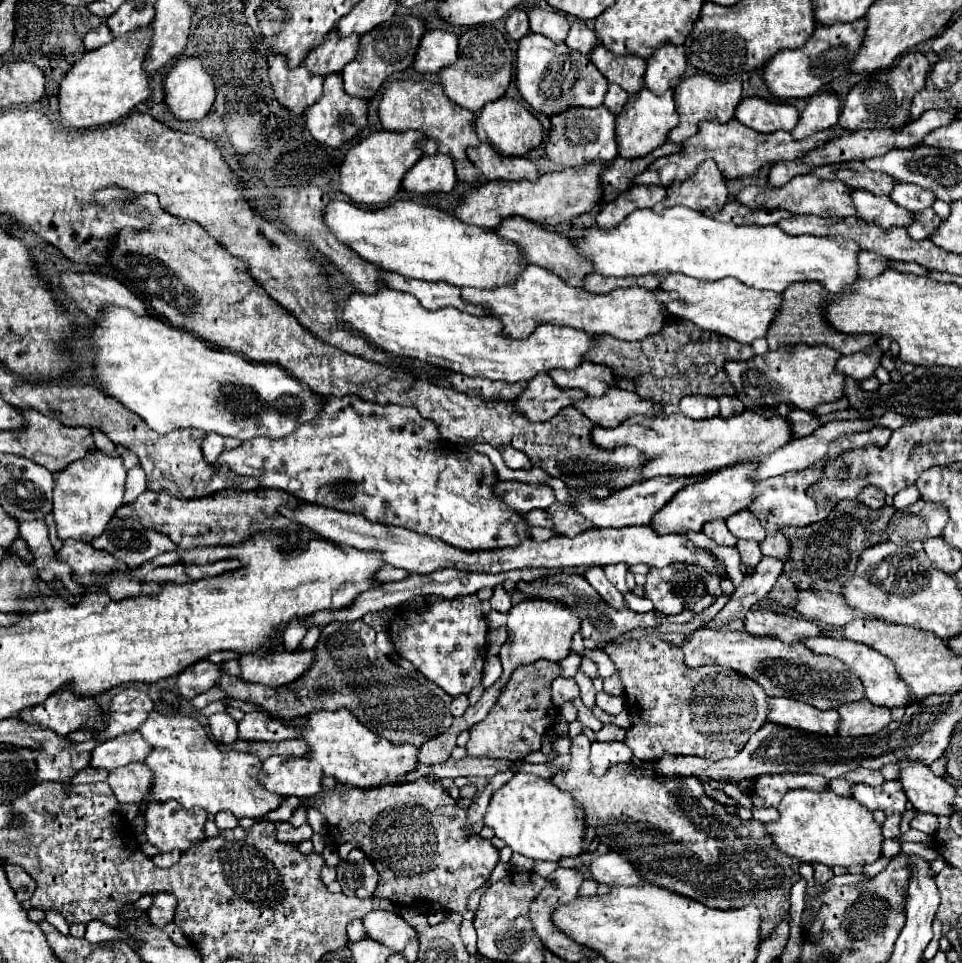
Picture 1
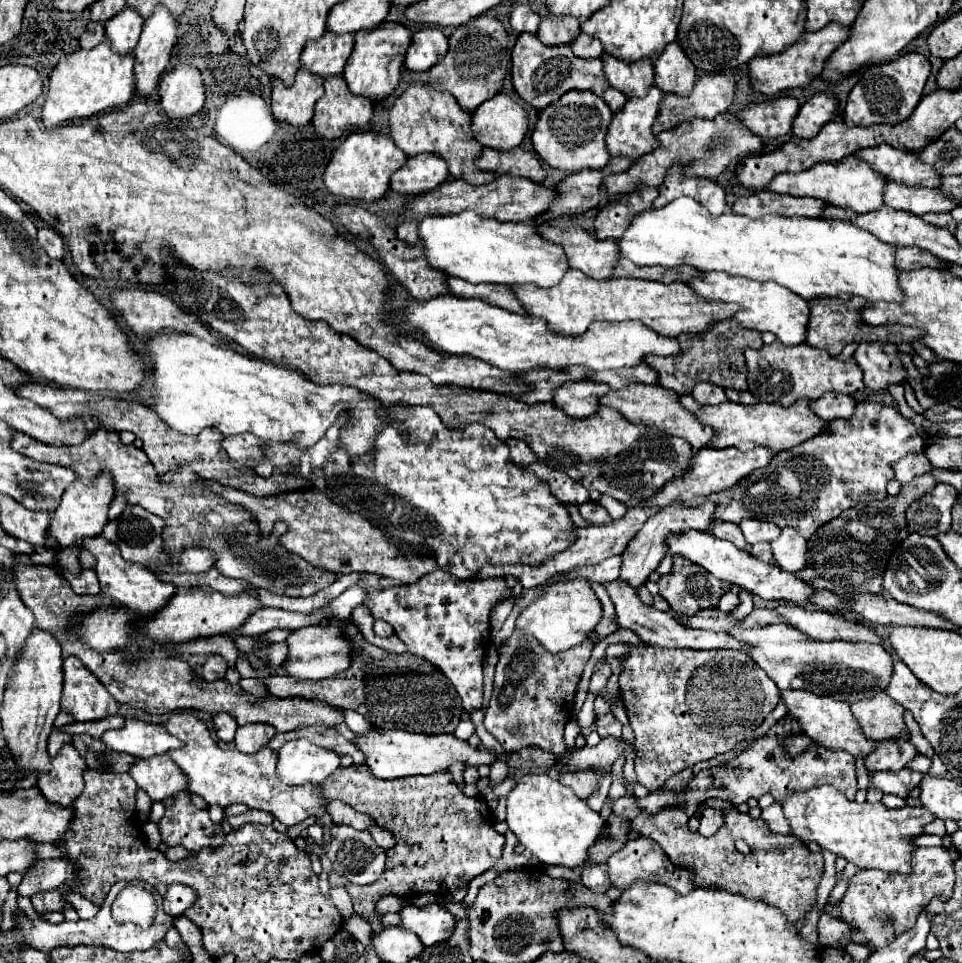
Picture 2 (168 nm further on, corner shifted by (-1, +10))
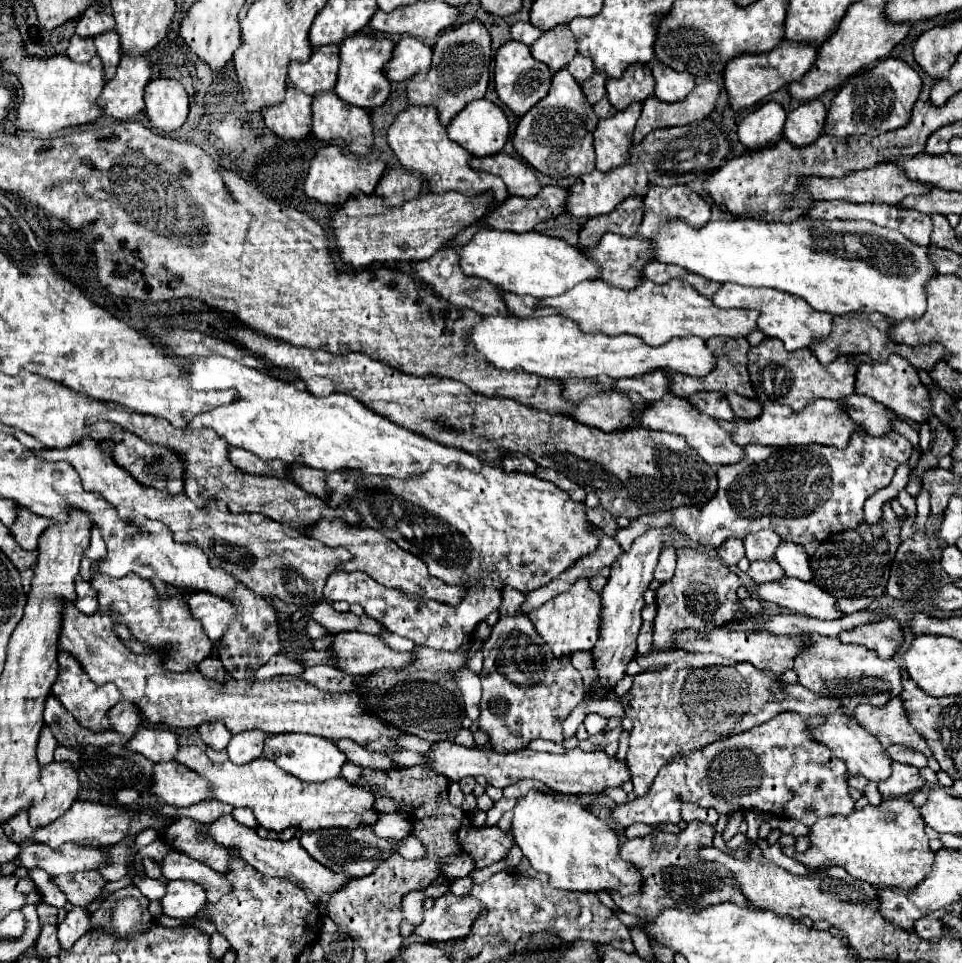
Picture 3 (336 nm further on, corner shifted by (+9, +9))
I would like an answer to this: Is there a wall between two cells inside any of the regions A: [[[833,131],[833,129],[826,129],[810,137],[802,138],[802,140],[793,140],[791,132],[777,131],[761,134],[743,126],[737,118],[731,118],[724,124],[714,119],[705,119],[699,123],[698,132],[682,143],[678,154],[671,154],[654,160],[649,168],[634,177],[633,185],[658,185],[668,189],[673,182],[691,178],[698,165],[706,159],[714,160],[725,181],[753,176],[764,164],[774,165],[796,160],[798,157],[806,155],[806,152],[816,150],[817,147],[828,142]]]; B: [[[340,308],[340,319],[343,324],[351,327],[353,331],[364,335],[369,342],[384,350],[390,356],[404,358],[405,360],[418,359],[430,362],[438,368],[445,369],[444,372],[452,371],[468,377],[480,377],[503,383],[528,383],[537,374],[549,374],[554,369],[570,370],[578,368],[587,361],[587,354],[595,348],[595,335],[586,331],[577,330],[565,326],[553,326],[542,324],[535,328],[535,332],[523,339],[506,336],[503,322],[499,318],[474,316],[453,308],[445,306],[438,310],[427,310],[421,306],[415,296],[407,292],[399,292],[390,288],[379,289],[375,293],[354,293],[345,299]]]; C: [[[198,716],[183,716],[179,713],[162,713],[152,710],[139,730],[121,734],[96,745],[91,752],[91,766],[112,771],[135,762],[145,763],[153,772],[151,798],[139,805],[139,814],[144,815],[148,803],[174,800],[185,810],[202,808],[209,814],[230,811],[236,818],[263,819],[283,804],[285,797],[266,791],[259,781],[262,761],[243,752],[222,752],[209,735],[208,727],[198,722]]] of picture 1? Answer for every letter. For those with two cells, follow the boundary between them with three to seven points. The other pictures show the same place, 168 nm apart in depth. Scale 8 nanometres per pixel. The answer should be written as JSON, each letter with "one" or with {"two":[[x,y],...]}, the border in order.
{"A":"one","B":"one","C":{"two":[[139,730],[141,736],[152,748],[147,754],[145,762]]}}

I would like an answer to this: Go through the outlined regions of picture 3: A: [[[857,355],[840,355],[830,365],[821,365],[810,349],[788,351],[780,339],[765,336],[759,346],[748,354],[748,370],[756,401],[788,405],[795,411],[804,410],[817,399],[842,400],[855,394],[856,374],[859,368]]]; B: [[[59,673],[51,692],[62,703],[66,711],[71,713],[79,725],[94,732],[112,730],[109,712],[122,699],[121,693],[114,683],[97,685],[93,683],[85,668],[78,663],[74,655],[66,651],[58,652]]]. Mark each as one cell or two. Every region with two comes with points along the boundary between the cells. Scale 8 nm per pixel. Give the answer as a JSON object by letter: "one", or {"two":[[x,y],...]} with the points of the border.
{"A":"one","B":"one"}

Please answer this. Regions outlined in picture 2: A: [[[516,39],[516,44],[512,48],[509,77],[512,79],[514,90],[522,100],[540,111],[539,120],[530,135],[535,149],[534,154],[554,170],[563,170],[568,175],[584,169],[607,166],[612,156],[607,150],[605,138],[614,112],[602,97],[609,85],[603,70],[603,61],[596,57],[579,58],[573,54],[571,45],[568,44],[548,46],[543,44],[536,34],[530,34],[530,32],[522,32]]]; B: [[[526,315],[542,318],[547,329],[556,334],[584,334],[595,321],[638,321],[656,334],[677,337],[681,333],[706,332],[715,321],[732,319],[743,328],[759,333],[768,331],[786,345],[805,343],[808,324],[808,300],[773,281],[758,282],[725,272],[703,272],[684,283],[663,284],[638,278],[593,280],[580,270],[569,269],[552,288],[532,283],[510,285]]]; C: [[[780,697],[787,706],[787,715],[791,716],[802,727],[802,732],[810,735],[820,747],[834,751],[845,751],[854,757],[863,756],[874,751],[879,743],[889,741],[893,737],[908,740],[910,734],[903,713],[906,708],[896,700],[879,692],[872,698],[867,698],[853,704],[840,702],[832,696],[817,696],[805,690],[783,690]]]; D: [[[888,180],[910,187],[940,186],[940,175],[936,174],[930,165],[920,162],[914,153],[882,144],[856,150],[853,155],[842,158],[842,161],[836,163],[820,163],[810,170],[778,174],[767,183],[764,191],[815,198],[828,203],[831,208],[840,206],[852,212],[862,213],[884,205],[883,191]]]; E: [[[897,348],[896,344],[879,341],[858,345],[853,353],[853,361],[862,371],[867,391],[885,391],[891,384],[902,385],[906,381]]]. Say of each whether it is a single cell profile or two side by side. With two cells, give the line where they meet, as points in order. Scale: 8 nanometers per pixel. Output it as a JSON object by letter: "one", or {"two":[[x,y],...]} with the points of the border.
{"A":{"two":[[601,96],[589,89],[569,89],[539,110]]},"B":{"two":[[686,283],[703,297],[734,302],[739,307],[731,315],[732,318]]},"C":{"two":[[850,705],[850,712],[859,729],[865,736],[878,743]]},"D":{"two":[[851,155],[864,161],[886,180]]},"E":"one"}

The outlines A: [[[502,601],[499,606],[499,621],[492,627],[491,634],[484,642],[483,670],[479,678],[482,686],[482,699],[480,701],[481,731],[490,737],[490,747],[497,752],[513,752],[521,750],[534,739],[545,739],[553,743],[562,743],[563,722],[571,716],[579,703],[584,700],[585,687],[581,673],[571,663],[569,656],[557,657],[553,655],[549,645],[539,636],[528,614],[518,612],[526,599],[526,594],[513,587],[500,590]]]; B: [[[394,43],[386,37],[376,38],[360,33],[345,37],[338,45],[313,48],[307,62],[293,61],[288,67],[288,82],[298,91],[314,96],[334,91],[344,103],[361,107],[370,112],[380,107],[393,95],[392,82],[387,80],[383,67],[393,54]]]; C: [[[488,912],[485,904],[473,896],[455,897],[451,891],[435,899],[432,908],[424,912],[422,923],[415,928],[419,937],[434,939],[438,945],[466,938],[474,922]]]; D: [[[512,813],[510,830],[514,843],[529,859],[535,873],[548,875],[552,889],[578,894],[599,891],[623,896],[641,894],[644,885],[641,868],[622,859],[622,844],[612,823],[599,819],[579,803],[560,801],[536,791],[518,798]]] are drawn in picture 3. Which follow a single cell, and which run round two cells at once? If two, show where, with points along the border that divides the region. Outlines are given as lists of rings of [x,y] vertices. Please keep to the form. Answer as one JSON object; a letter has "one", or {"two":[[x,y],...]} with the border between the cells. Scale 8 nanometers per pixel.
{"A":"one","B":{"two":[[339,46],[339,63],[334,90]]},"C":"one","D":"one"}

